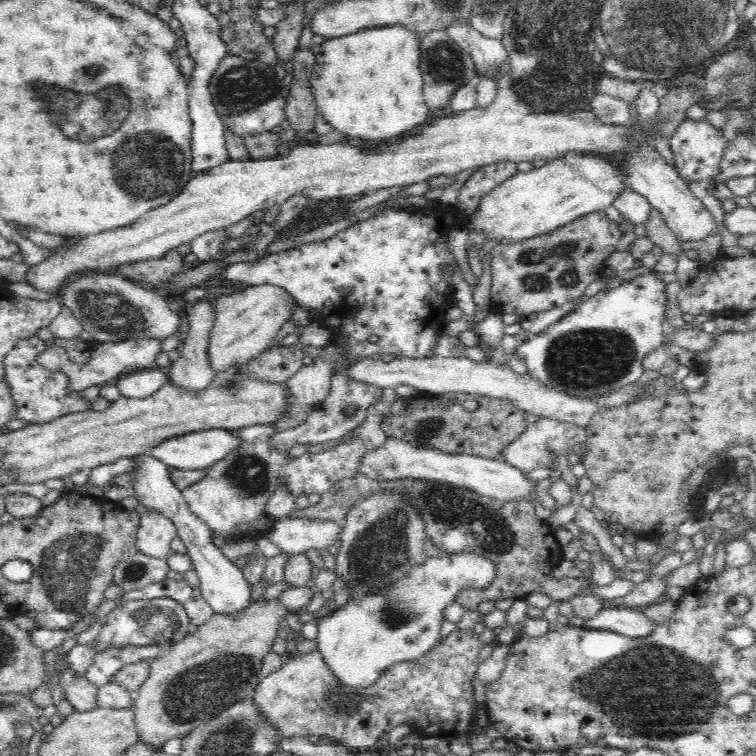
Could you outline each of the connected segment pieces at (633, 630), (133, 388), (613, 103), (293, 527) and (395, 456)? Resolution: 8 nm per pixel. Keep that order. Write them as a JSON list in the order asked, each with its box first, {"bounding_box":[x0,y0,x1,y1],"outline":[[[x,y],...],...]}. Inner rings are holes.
[{"bounding_box":[584,606,663,638],"outline":[[[619,606],[603,608],[590,620],[586,620],[584,628],[614,631],[630,638],[646,638],[663,626],[651,618],[643,609]]]},{"bounding_box":[114,367,168,397],"outline":[[[154,367],[120,377],[114,384],[118,385],[122,396],[145,397],[156,392],[168,379],[168,372]]]},{"bounding_box":[587,94,631,128],"outline":[[[595,94],[587,112],[596,116],[600,123],[610,127],[626,128],[631,122],[628,103],[602,94]]]},{"bounding_box":[266,518,342,556],"outline":[[[304,518],[275,519],[266,540],[286,556],[306,554],[309,549],[328,548],[340,537],[342,524],[314,522]]]},{"bounding_box":[356,436,534,500],"outline":[[[388,436],[387,439],[376,448],[365,452],[356,467],[357,474],[370,482],[388,483],[388,482],[420,482],[447,484],[456,488],[464,488],[482,496],[491,496],[498,499],[510,500],[517,497],[533,498],[534,483],[526,477],[526,473],[519,468],[512,466],[508,462],[500,462],[476,455],[465,455],[457,452],[446,452],[439,448],[425,447],[424,445],[414,444],[412,441],[401,439],[397,436]]]}]

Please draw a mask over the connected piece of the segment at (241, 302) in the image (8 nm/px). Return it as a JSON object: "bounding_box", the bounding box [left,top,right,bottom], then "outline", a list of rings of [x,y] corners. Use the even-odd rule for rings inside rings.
{"bounding_box":[210,284,301,371],"outline":[[[275,284],[250,286],[244,292],[217,299],[218,320],[214,326],[210,362],[216,371],[230,368],[234,363],[254,359],[275,341],[280,328],[300,310],[301,304],[288,289]]]}

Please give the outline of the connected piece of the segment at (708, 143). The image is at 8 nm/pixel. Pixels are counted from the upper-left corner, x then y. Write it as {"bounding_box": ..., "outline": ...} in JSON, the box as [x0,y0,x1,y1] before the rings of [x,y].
{"bounding_box":[668,119,729,186],"outline":[[[686,119],[677,127],[668,142],[674,155],[674,170],[686,186],[694,186],[694,184],[700,184],[700,182],[715,185],[716,178],[722,172],[722,165],[726,163],[724,154],[726,154],[729,140],[725,132],[714,128],[708,122]]]}

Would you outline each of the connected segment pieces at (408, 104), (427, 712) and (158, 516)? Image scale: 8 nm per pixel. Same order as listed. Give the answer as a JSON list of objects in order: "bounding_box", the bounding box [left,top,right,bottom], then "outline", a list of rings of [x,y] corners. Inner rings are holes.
[{"bounding_box":[311,27,433,147],"outline":[[[400,27],[376,28],[373,31],[366,31],[355,35],[348,35],[340,39],[329,39],[320,45],[312,45],[316,62],[311,78],[311,86],[313,96],[316,102],[317,111],[323,116],[324,121],[336,130],[338,134],[346,136],[348,139],[360,140],[364,142],[364,146],[379,147],[380,145],[398,143],[410,135],[414,135],[421,131],[425,126],[433,120],[430,114],[430,108],[427,106],[425,97],[423,96],[423,76],[420,71],[420,40],[414,38],[408,31]]]},{"bounding_box":[254,627,501,753],"outline":[[[474,627],[457,628],[447,636],[441,638],[440,642],[436,643],[424,654],[413,657],[410,660],[401,660],[386,668],[386,671],[380,676],[380,679],[368,688],[351,688],[342,682],[340,678],[337,678],[332,667],[330,667],[330,663],[328,663],[326,657],[324,657],[324,653],[322,653],[320,649],[306,652],[306,654],[295,653],[295,656],[284,661],[277,672],[270,674],[260,682],[254,694],[254,699],[256,699],[256,703],[260,705],[260,708],[267,712],[267,716],[270,716],[271,720],[274,720],[274,722],[280,726],[285,738],[288,739],[296,740],[296,738],[310,738],[310,736],[318,736],[318,738],[320,738],[320,736],[328,736],[328,738],[332,738],[335,743],[340,746],[345,746],[353,753],[360,750],[373,751],[377,749],[379,749],[380,752],[385,752],[392,751],[393,746],[389,743],[387,746],[384,745],[384,742],[382,742],[384,734],[390,734],[392,730],[396,730],[396,728],[400,728],[400,726],[406,726],[408,730],[416,731],[420,736],[430,737],[432,739],[443,739],[450,742],[452,739],[458,740],[458,738],[462,738],[462,736],[472,736],[472,731],[476,728],[476,724],[478,724],[478,712],[480,712],[480,704],[478,704],[478,696],[476,696],[476,672],[478,672],[478,668],[480,668],[486,660],[490,660],[490,658],[494,656],[494,652],[496,652],[496,648],[498,648],[498,644],[500,643],[501,641],[498,640],[498,638],[492,640],[492,642],[484,642],[484,640],[480,638],[480,634],[474,630]]]},{"bounding_box":[137,508,179,559],"outline":[[[149,508],[140,517],[137,532],[139,551],[155,558],[167,559],[172,540],[179,537],[174,519],[159,508]]]}]

